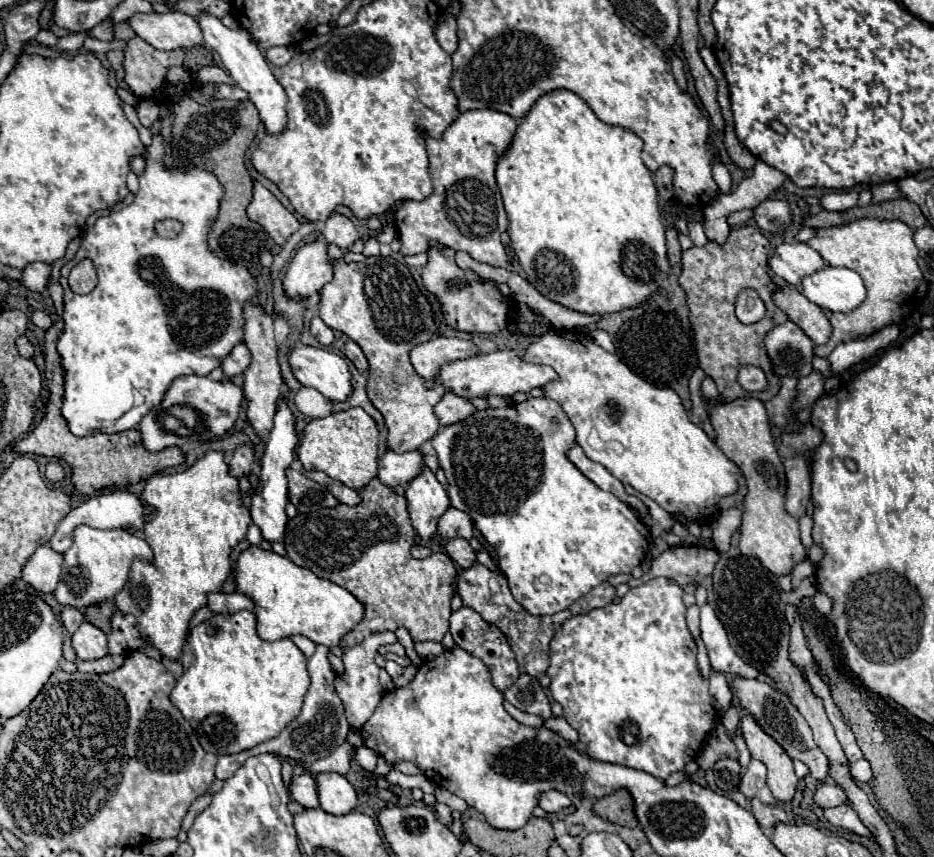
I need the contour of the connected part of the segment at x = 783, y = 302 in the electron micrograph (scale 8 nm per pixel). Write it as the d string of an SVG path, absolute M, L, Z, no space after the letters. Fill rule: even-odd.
M780 288L778 292L774 292L774 302L788 314L794 324L798 324L806 332L806 336L814 344L826 344L830 340L832 326L826 314L802 292L798 292L796 288Z

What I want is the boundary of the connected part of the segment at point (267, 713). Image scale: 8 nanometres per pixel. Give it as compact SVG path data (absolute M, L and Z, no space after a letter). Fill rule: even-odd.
M248 610L216 614L214 618L194 626L180 662L184 666L184 674L176 682L170 700L192 724L202 748L216 756L236 754L278 736L300 714L302 698L310 686L310 676L306 670L308 660L300 648L290 638L264 642L256 634L256 614Z

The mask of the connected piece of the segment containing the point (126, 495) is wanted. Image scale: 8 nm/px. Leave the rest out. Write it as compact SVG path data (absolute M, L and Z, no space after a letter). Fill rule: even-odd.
M114 490L114 492L106 492L106 494L100 494L100 496L92 496L88 498L86 502L82 502L80 506L76 506L58 526L56 526L56 532L50 540L50 548L56 550L56 552L66 552L70 546L72 546L72 534L74 534L74 528L78 524L88 524L92 528L120 528L120 530L128 530L128 532L134 532L134 530L142 530L144 524L152 518L154 514L154 508L150 504L146 504L138 494L132 494L128 490Z

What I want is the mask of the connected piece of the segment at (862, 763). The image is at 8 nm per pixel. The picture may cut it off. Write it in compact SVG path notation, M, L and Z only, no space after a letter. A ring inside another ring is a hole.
M858 760L858 762L852 762L852 776L860 782L868 782L872 778L872 768L870 768L870 762L868 760Z

